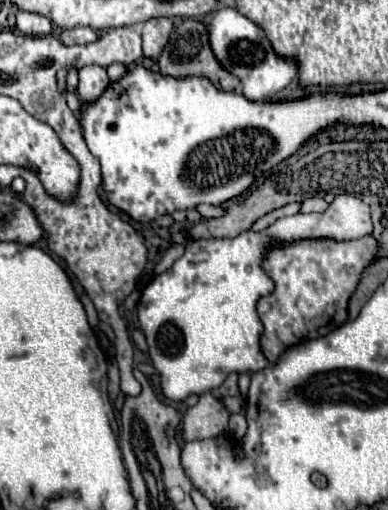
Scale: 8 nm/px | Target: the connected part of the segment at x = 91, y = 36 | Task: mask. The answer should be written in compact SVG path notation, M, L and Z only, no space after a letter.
M72 28L72 30L64 30L62 36L60 36L60 40L66 46L76 46L76 44L82 46L82 44L96 42L98 40L98 34L92 28Z

